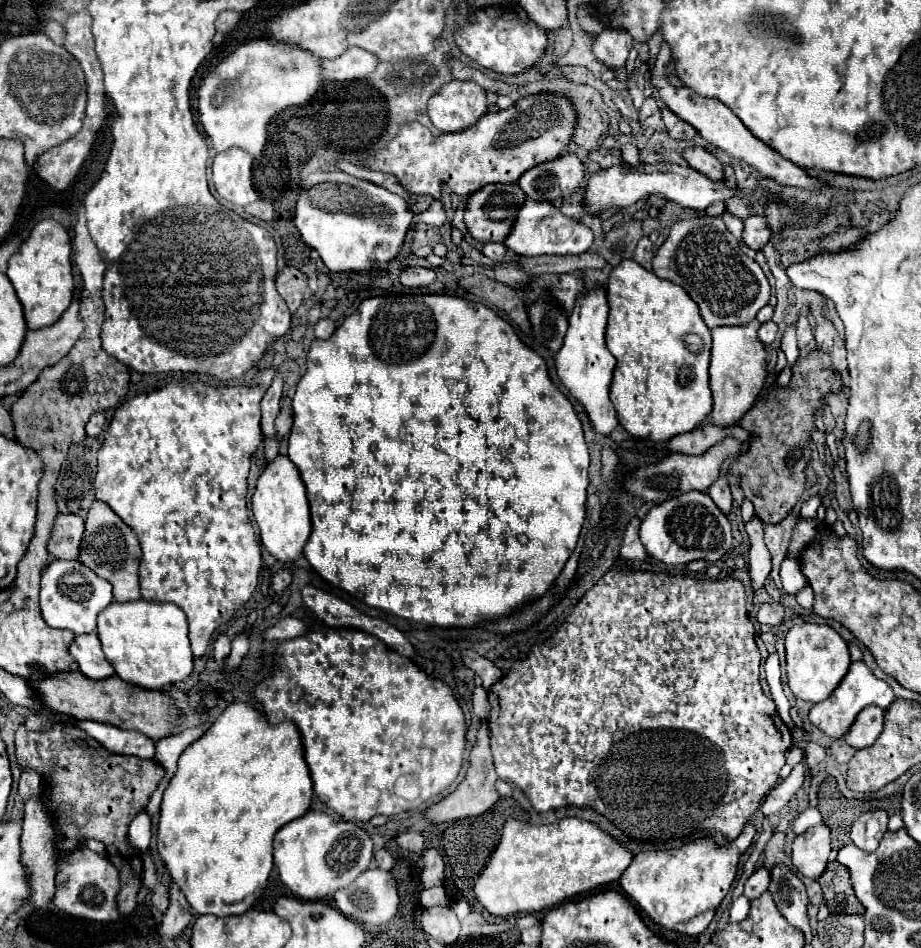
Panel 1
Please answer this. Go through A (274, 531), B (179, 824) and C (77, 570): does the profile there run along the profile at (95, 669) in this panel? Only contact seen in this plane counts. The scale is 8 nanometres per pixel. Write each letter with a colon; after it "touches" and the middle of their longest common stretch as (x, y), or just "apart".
A: apart
B: apart
C: touches (85, 634)

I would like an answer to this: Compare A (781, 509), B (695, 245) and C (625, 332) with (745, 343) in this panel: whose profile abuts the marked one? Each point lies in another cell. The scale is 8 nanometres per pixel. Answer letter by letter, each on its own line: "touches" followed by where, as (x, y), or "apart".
A: touches (748, 411)
B: touches (733, 325)
C: touches (708, 374)

